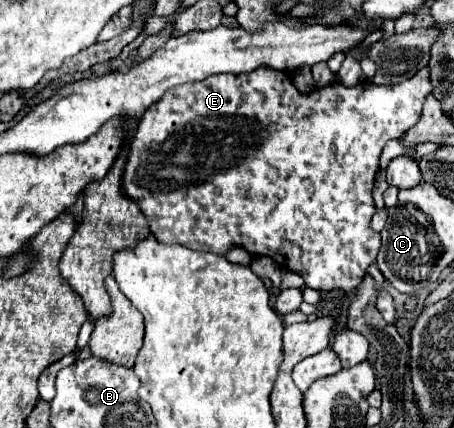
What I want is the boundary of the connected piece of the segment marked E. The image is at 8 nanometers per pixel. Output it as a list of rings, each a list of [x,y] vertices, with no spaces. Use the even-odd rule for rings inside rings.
[[[258,67],[250,73],[240,75],[212,75],[204,81],[194,81],[188,85],[178,85],[168,89],[160,101],[156,101],[152,107],[146,109],[146,113],[140,119],[140,125],[136,129],[134,139],[130,141],[130,153],[122,171],[122,193],[138,203],[142,215],[148,219],[150,233],[156,237],[158,243],[178,243],[194,251],[210,251],[216,255],[226,255],[232,247],[242,247],[250,255],[262,255],[270,257],[280,269],[290,269],[298,273],[306,287],[318,289],[318,291],[330,291],[330,289],[344,289],[352,291],[360,285],[366,267],[374,263],[376,253],[380,249],[380,237],[370,229],[370,219],[374,215],[374,201],[372,201],[372,187],[374,177],[378,173],[378,159],[382,153],[382,147],[404,133],[404,129],[412,127],[420,119],[420,109],[424,105],[426,95],[432,91],[430,83],[430,69],[420,69],[412,79],[398,83],[398,85],[374,85],[370,81],[360,83],[356,87],[344,87],[340,83],[334,83],[324,89],[314,89],[310,95],[298,93],[288,73],[280,73],[276,69]]]

